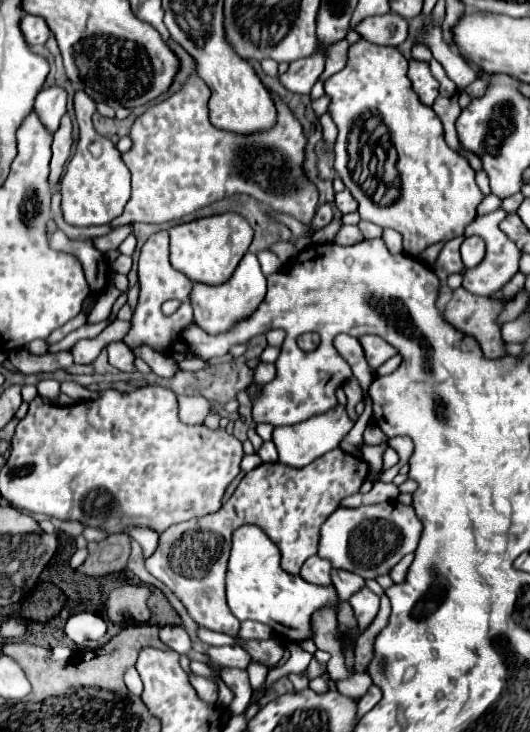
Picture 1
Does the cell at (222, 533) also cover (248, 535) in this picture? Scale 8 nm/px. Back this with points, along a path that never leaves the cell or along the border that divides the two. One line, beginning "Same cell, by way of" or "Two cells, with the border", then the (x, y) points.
Two cells, with the border (226, 573), (234, 531), (238, 527), (243, 527), (247, 524), (261, 527), (280, 550), (281, 558)

